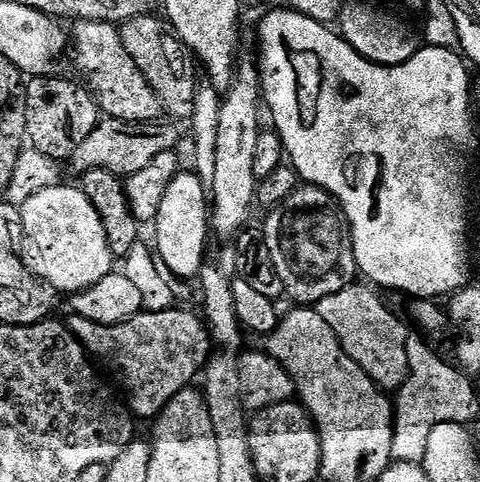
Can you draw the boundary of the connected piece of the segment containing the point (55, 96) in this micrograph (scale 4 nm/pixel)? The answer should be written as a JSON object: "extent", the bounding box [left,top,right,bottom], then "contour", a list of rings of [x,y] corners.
{"extent":[25,77,99,163],"contour":[[[34,77],[26,87],[27,111],[25,135],[35,151],[60,163],[68,162],[79,151],[87,135],[95,131],[99,120],[97,98],[84,84],[76,85],[65,77]]]}

